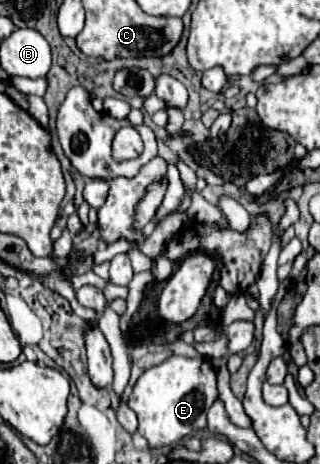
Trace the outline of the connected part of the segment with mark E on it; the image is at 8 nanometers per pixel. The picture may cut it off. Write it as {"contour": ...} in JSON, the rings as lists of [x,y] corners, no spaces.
{"contour":[[[172,354],[163,363],[149,367],[135,383],[127,405],[137,413],[139,435],[149,441],[149,447],[177,445],[185,435],[207,425],[207,409],[217,399],[217,377],[209,359],[197,355]]]}

